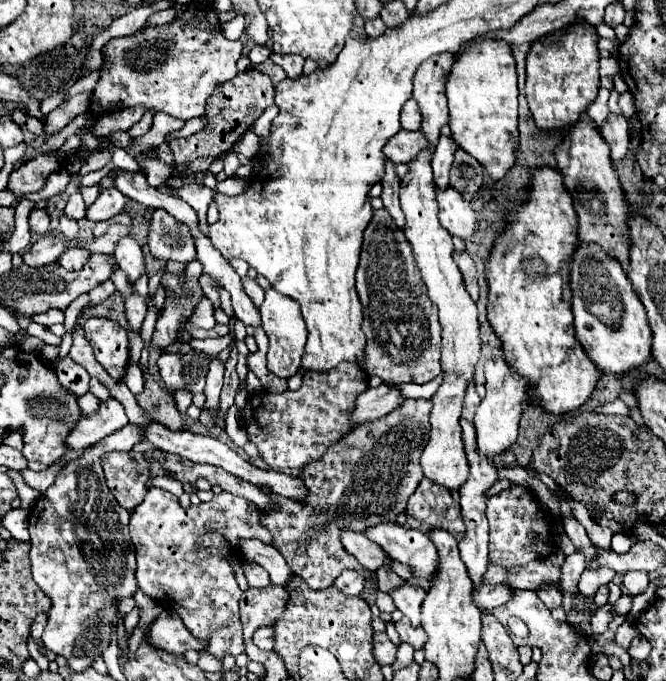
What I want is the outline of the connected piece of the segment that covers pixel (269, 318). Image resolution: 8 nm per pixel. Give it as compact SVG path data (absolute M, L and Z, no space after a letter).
M270 289L270 291L266 291L264 303L258 307L258 311L262 315L262 327L264 327L264 331L268 335L268 341L270 341L268 355L266 355L268 369L279 377L288 379L297 374L300 369L300 361L302 361L306 337L308 337L300 307L294 299L290 299L286 295L280 295L278 291Z

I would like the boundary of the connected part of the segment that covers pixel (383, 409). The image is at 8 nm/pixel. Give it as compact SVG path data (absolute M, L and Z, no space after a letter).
M382 383L376 389L368 389L362 395L358 395L356 405L350 411L350 425L354 427L364 421L380 419L380 417L388 415L390 411L394 411L402 401L404 401L404 397L400 395L400 391L394 385Z

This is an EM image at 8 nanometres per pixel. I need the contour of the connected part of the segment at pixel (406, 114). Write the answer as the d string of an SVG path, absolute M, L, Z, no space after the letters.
M414 97L404 103L402 113L400 113L400 123L402 123L402 129L408 129L408 131L418 131L420 129L422 115L418 111L418 103L416 103Z

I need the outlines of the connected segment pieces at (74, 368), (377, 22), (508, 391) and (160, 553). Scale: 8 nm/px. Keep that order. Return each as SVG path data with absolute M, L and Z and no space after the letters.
M70 357L66 359L58 359L54 365L54 371L58 375L58 381L72 393L76 395L84 395L88 393L88 381L90 375L86 373L86 369L78 363L74 363Z
M372 19L372 21L366 21L366 33L368 33L368 37L370 37L370 39L380 37L384 31L386 31L386 25L382 23L382 19Z
M502 357L488 361L486 365L486 397L478 405L474 425L476 425L476 439L478 439L478 453L486 459L494 461L500 453L508 451L508 447L516 441L518 423L522 415L522 403L528 399L528 381L514 373Z
M152 487L144 497L144 501L130 513L130 537L136 547L136 561L138 561L136 579L140 589L154 601L158 603L162 601L166 609L180 615L180 619L186 623L186 629L196 639L206 641L206 651L216 659L224 659L226 655L238 657L240 653L244 653L242 625L238 619L238 601L242 597L242 589L234 579L226 555L228 553L236 555L234 547L238 547L240 539L258 537L268 545L272 543L272 535L258 523L258 515L260 515L258 507L226 491L222 491L208 503L184 509L178 497L158 487Z

